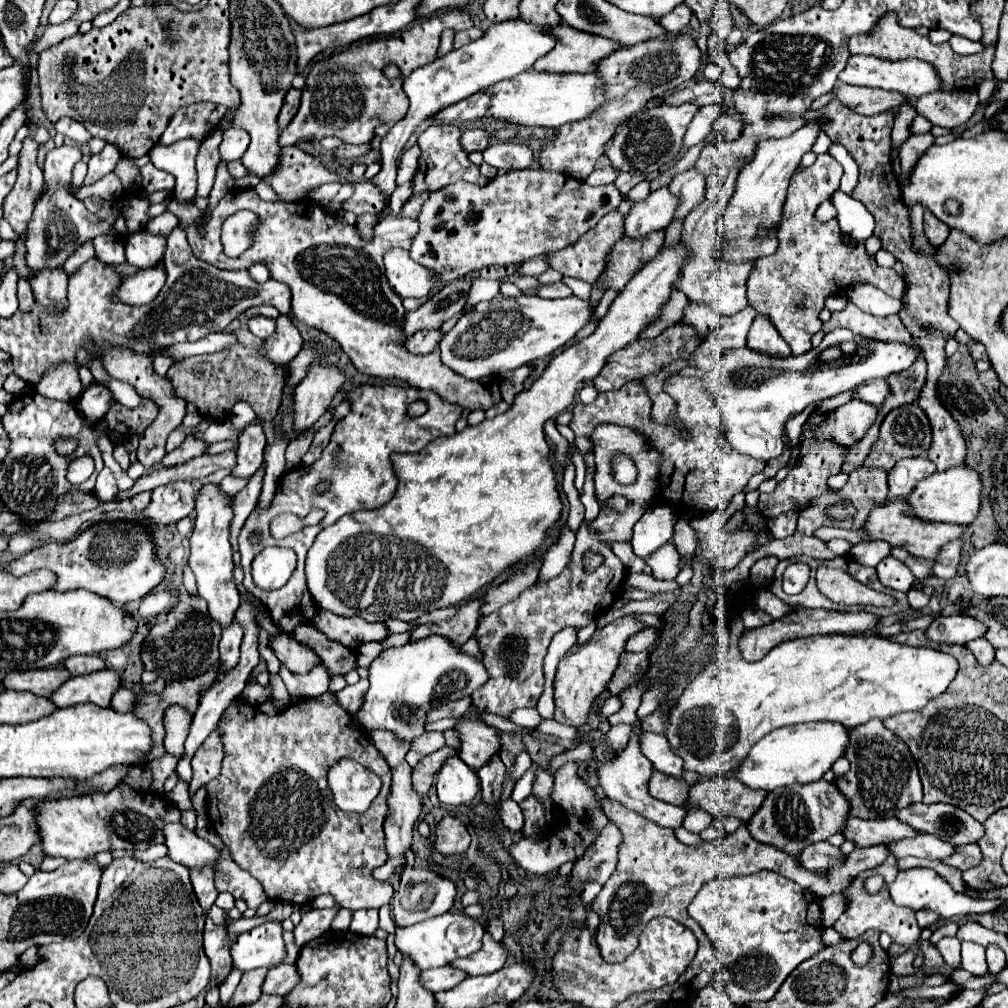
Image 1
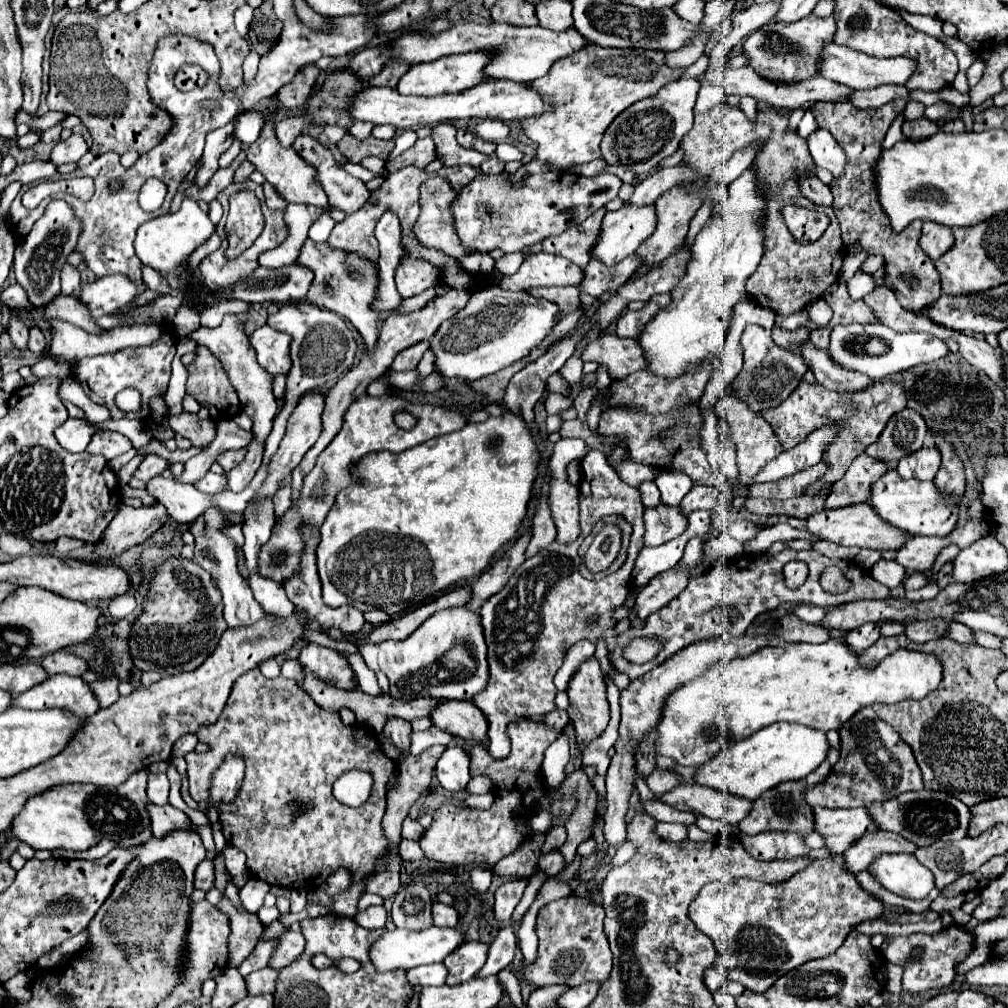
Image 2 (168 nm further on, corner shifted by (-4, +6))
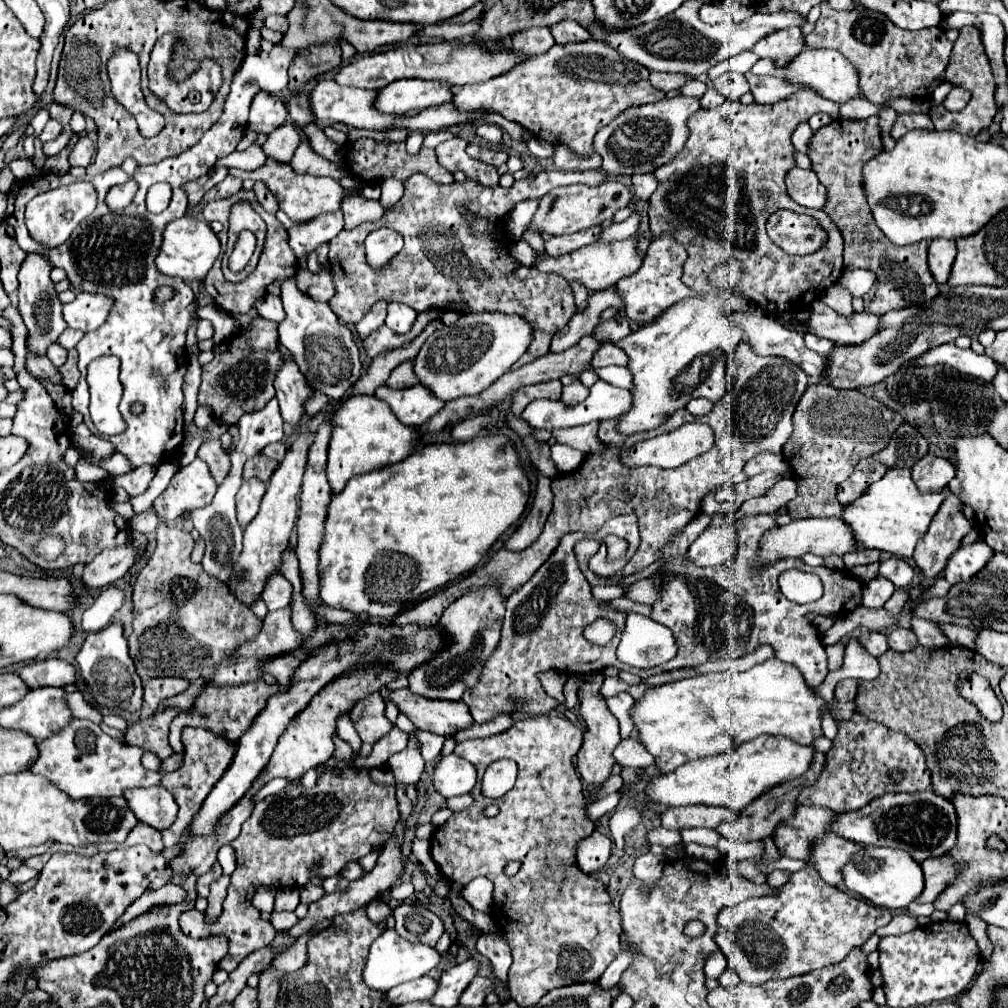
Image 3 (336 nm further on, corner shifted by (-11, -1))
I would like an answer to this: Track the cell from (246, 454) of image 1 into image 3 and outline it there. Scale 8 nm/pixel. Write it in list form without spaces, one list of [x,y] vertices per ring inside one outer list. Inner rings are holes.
[[[260,479],[242,481],[242,487],[236,493],[236,515],[242,527],[246,527],[256,517],[264,491],[266,491],[266,485]]]

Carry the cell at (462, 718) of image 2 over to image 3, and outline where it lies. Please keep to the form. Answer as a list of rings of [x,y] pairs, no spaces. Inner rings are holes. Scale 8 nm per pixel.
[[[408,689],[388,691],[386,697],[396,703],[398,711],[404,713],[416,725],[416,729],[422,731],[448,737],[472,725],[468,707],[462,701],[416,697],[414,693],[408,693]]]

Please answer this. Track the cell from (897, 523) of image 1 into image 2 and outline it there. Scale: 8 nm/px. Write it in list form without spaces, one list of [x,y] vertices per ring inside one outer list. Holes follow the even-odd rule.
[[[867,502],[863,504],[853,504],[849,508],[837,508],[837,510],[821,510],[817,514],[811,514],[807,518],[807,530],[817,534],[821,540],[829,540],[841,546],[857,546],[857,548],[869,548],[869,550],[897,550],[897,546],[905,544],[909,540],[909,534],[901,534],[895,526],[889,526],[887,522],[881,522],[877,518],[877,510],[869,506]]]

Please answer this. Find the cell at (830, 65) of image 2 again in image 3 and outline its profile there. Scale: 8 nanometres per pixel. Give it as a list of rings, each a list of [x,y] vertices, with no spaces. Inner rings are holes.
[[[806,49],[804,53],[798,53],[782,71],[782,79],[790,85],[802,85],[818,93],[820,97],[836,103],[846,103],[854,95],[860,95],[858,89],[858,77],[856,69],[848,59],[844,59],[838,51],[832,49]]]

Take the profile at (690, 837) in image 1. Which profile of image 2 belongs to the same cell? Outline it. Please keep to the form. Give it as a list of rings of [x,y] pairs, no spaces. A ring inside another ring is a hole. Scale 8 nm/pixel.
[[[657,824],[659,828],[659,836],[663,840],[673,840],[673,842],[681,842],[687,838],[687,826],[679,826],[679,824]]]

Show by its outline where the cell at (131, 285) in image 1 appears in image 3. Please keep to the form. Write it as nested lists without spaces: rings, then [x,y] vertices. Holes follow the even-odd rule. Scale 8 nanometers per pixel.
[[[78,293],[72,303],[64,305],[64,321],[70,329],[88,333],[98,329],[106,321],[110,307],[112,307],[112,301],[104,295]]]

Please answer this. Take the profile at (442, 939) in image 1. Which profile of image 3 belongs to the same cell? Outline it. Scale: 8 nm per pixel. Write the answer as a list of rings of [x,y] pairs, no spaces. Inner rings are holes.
[[[388,927],[370,947],[370,955],[368,955],[368,961],[366,961],[366,967],[364,967],[364,983],[370,987],[370,989],[376,989],[376,991],[388,991],[400,983],[406,983],[406,981],[412,981],[412,979],[418,979],[422,975],[426,975],[430,969],[434,969],[438,963],[440,963],[440,955],[436,953],[436,949],[428,947],[428,945],[422,945],[422,943],[408,943],[406,939],[402,939],[392,927]]]

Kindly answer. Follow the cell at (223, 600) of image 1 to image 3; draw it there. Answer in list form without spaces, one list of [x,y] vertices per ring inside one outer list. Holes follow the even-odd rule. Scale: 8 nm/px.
[[[278,441],[278,443],[268,445],[268,449],[264,449],[262,453],[264,453],[266,457],[270,457],[270,459],[282,461],[282,459],[284,459],[284,455],[286,455],[286,445],[284,445],[284,441]]]

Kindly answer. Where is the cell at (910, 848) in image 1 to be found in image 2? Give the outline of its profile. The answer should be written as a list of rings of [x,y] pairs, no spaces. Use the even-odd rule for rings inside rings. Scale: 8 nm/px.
[[[873,832],[863,836],[855,846],[851,846],[847,852],[843,852],[845,860],[847,860],[847,868],[851,874],[857,874],[859,870],[865,870],[869,866],[869,862],[873,862],[873,858],[877,858],[877,854],[899,854],[899,852],[907,852],[907,854],[915,854],[917,846],[913,846],[911,842],[905,842],[905,838],[901,838],[899,834],[893,832]]]

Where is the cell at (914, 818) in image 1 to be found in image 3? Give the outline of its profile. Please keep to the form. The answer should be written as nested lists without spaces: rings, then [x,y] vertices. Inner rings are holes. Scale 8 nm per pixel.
[[[888,793],[884,797],[876,797],[858,811],[840,813],[832,819],[828,829],[838,837],[858,841],[860,845],[880,845],[902,849],[912,855],[914,861],[922,863],[930,857],[940,857],[950,851],[956,843],[956,811],[952,803],[936,793]]]

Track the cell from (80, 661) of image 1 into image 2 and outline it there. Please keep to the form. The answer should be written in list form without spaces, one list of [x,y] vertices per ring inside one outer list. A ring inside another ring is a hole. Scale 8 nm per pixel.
[[[55,652],[55,654],[49,654],[45,656],[41,662],[39,662],[47,674],[69,674],[69,676],[83,676],[87,672],[87,662],[71,652]]]

